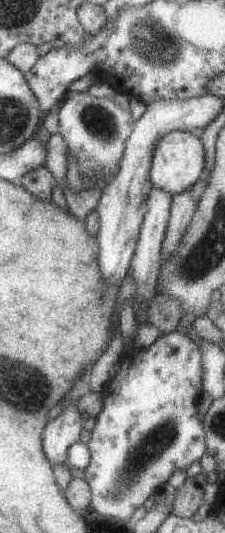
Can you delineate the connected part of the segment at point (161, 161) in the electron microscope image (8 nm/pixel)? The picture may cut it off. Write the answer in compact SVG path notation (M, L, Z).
M172 131L165 134L156 144L152 157L150 180L153 186L169 192L171 195L192 189L198 178L205 172L205 154L206 148L197 132Z

